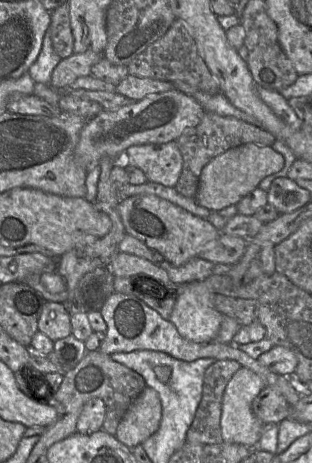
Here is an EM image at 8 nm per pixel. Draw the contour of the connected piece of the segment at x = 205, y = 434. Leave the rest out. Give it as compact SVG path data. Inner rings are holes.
M217 360L203 378L202 398L186 434L186 443L222 444L221 412L225 388L242 367L235 360Z

